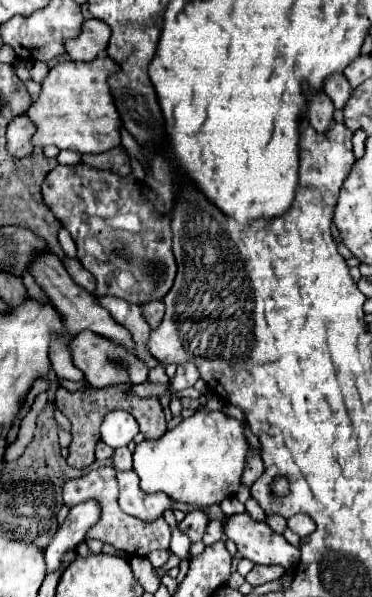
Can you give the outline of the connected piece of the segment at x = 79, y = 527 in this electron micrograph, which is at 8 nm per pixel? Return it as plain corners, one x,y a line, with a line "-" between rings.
88,499
70,509
66,521
58,527
48,549
44,551
48,573
52,573
60,567
64,553
70,547
76,547
78,543
82,543
88,529
94,527
98,519
100,519
100,505
96,503
96,499

